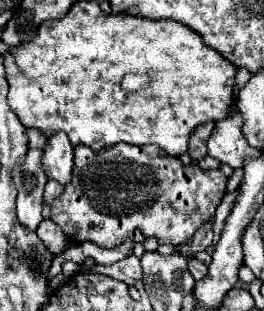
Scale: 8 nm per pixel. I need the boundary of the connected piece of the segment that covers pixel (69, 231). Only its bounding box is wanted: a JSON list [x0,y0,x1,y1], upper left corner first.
[51,145,227,249]

